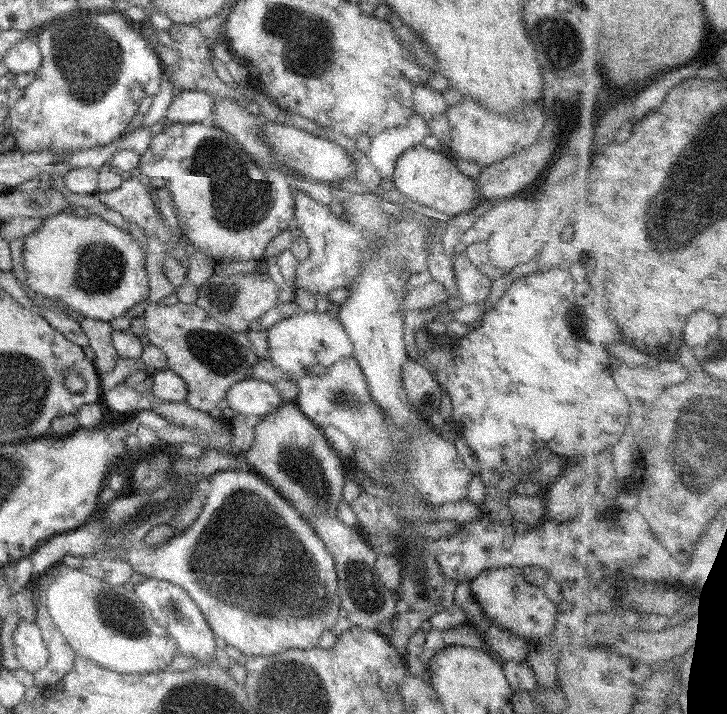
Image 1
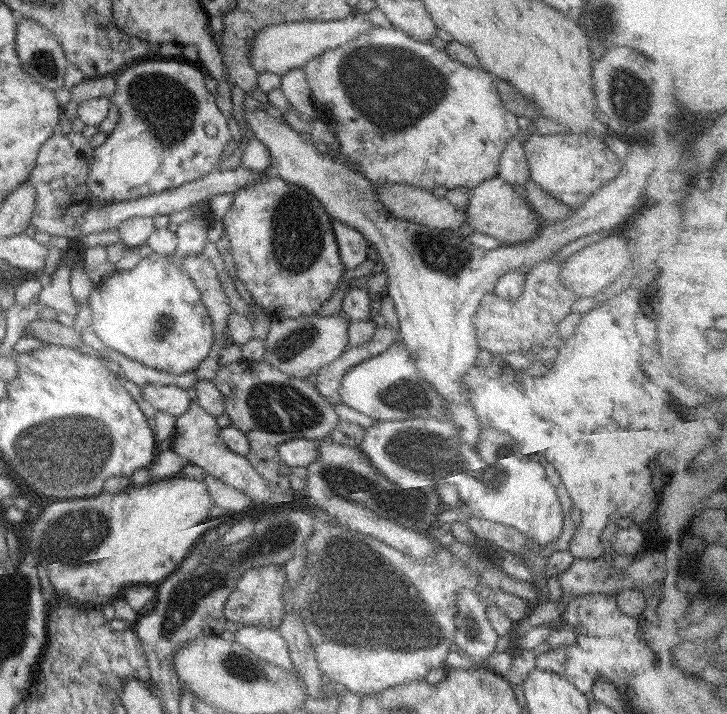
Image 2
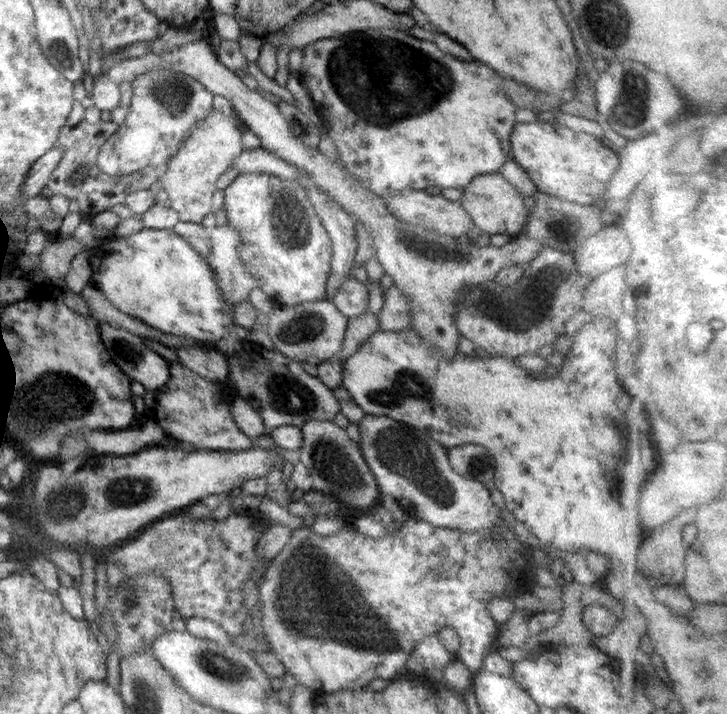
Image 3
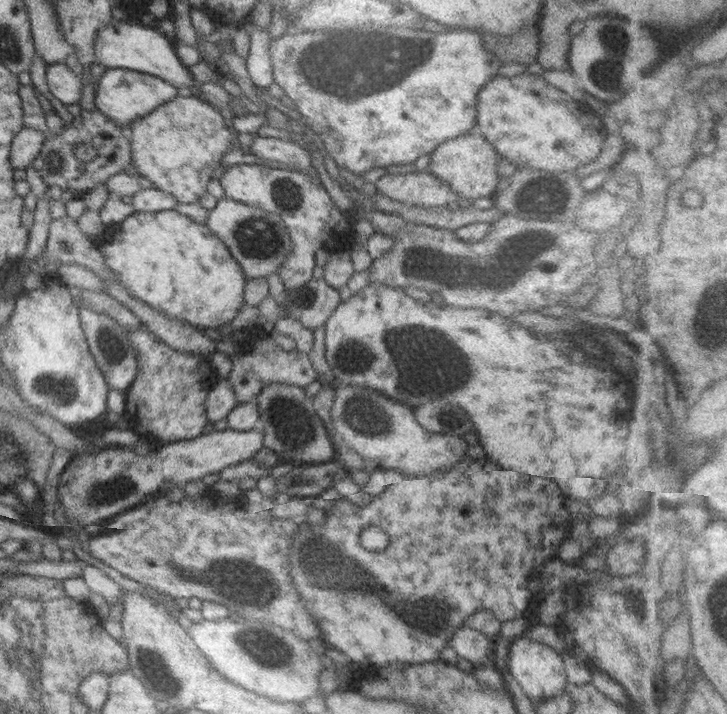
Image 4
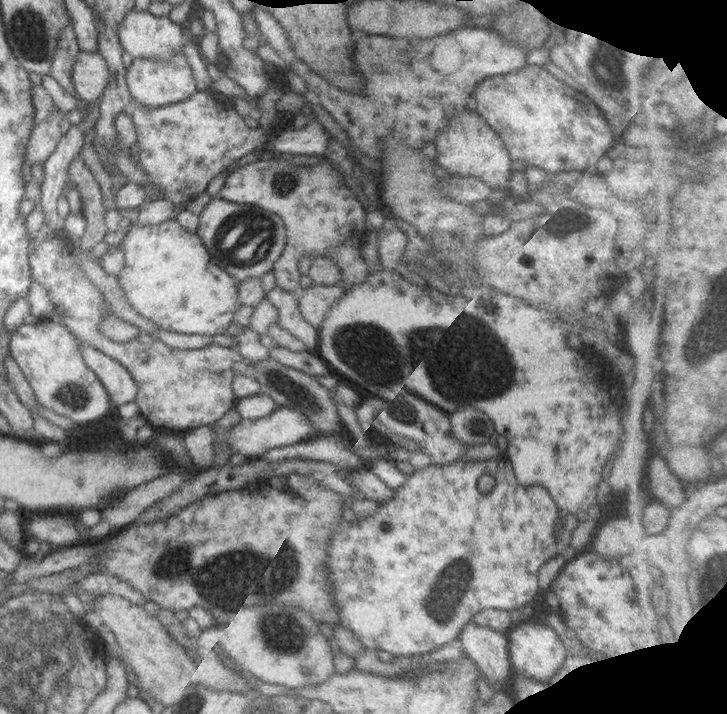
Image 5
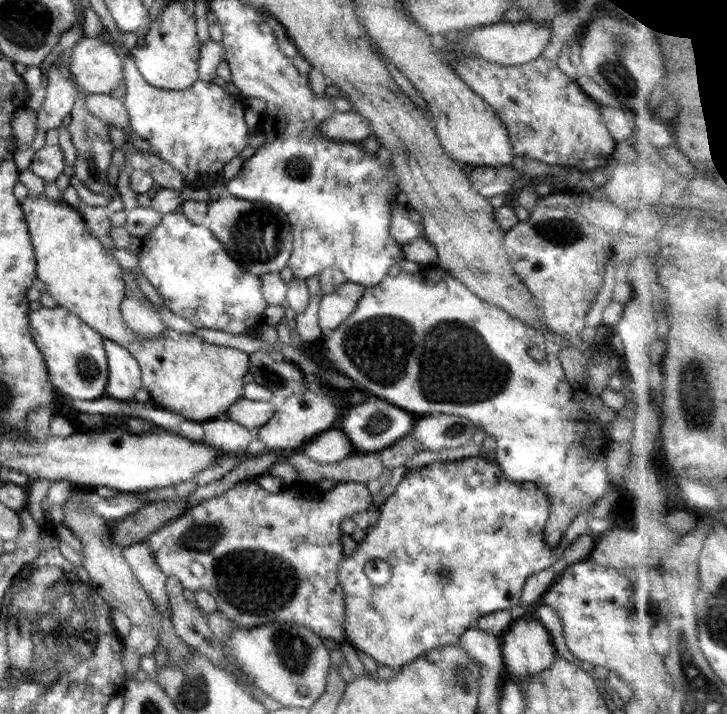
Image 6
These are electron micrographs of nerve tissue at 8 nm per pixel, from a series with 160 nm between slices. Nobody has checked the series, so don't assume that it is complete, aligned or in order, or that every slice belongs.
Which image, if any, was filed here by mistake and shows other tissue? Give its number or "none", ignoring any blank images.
none

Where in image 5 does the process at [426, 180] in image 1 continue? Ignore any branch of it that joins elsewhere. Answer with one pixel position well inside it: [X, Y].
[468, 146]

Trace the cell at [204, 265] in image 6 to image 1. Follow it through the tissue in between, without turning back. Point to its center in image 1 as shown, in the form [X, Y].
[99, 269]

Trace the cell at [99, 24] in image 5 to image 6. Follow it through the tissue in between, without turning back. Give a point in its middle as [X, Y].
[198, 131]

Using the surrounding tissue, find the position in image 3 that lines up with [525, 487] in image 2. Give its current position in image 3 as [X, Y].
[474, 501]

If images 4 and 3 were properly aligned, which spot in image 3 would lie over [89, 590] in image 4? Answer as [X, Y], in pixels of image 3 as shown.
[83, 595]

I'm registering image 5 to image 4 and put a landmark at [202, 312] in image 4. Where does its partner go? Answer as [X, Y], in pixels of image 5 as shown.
[191, 323]

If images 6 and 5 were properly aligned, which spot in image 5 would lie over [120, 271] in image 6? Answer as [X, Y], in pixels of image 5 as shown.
[113, 284]

